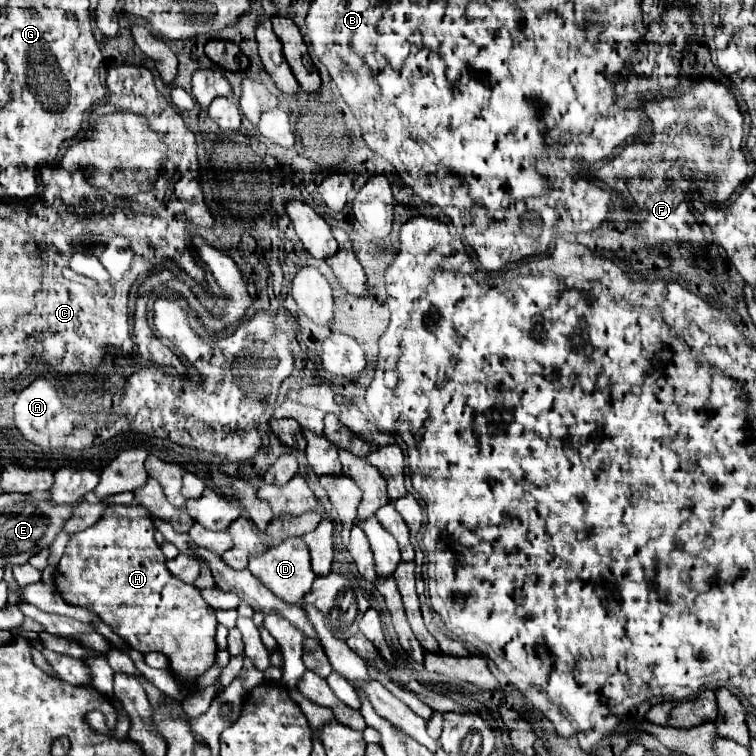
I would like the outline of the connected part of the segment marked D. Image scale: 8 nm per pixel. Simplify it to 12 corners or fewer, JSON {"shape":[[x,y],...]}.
{"shape":[[301,537],[249,557],[249,569],[287,603],[317,577]]}

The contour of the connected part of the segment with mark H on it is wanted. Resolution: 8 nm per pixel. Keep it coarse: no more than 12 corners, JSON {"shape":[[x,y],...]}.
{"shape":[[109,505],[55,571],[173,677],[215,659],[215,611],[173,577],[145,507]]}

